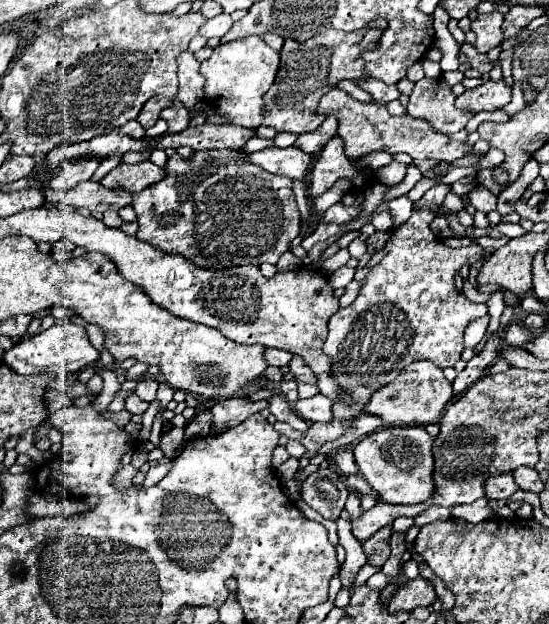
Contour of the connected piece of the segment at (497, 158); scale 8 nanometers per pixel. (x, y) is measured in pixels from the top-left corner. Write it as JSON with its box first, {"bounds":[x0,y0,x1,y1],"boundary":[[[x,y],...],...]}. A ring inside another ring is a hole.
{"bounds":[476,148,505,171],"boundary":[[[490,148],[489,152],[482,158],[480,164],[477,166],[476,171],[479,169],[486,169],[495,167],[501,164],[505,159],[505,155],[502,151],[496,148]]]}

